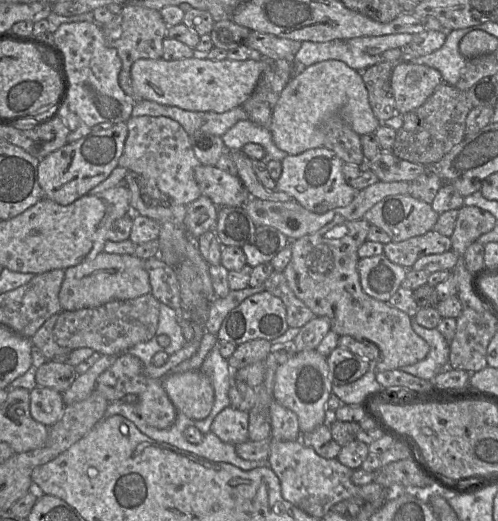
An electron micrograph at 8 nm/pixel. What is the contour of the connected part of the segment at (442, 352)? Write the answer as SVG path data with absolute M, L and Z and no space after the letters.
M411 319L412 329L430 346L430 351L425 359L399 368L399 370L413 376L433 380L437 374L446 369L453 369L449 366L449 343L444 336L436 329L427 329Z

